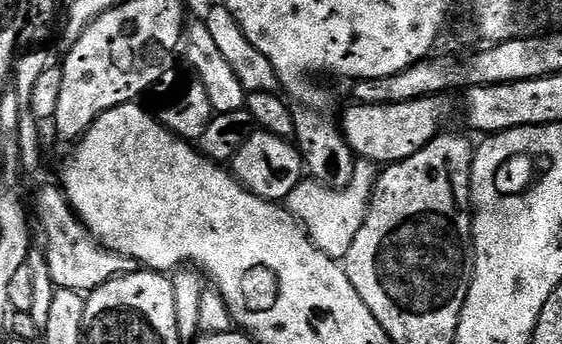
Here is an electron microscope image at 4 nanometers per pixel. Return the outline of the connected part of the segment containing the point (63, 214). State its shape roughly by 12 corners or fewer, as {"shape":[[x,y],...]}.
{"shape":[[58,185],[39,190],[39,222],[56,288],[90,292],[135,273],[104,250]]}

